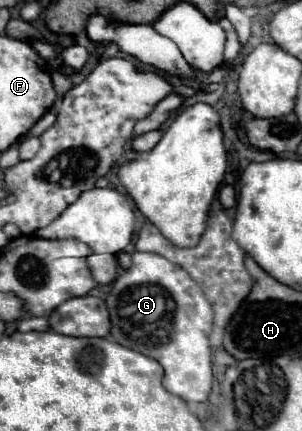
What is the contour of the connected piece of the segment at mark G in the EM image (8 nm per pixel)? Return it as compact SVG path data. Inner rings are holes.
M132 253L132 265L130 269L126 269L120 277L116 277L116 281L112 283L112 291L110 295L106 297L106 307L110 311L110 319L112 319L112 337L116 343L128 347L128 349L134 349L134 351L140 351L152 359L156 359L162 369L164 369L164 377L162 377L162 385L164 389L168 389L170 393L182 397L184 401L206 401L208 395L210 395L210 389L212 389L212 349L210 349L210 343L208 343L208 333L206 331L212 331L212 305L208 303L206 305L206 299L204 299L204 293L200 291L200 287L196 287L196 283L192 283L192 277L178 265L170 263L168 259L160 257L160 255L152 255L152 253Z

